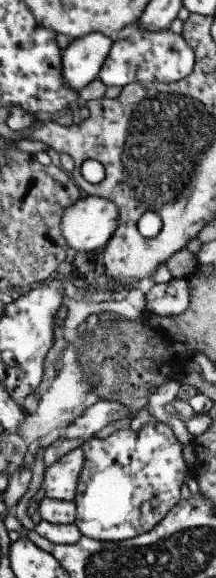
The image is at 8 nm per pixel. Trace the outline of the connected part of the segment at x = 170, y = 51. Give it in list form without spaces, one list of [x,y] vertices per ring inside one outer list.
[[[132,22],[122,28],[113,40],[108,57],[102,64],[99,77],[107,87],[123,87],[136,81],[160,81],[172,83],[184,79],[195,64],[194,50],[184,41],[182,34],[163,29],[157,32]]]

